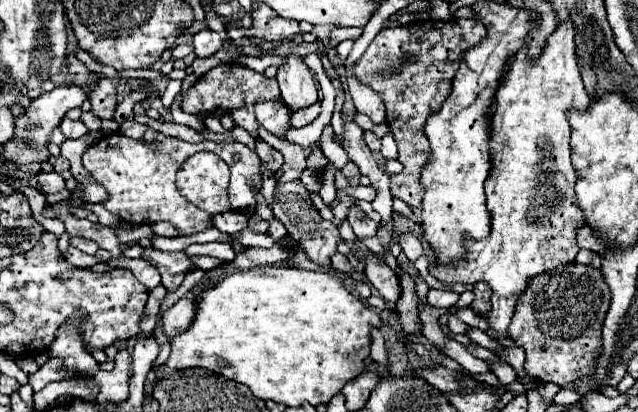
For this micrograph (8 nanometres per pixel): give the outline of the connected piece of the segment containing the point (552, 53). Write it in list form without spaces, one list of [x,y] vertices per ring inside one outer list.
[[[567,18],[559,22],[555,32],[547,38],[541,54],[533,60],[523,46],[511,62],[511,70],[507,72],[507,80],[501,82],[495,94],[495,110],[491,120],[491,170],[485,182],[487,194],[487,210],[491,218],[491,234],[481,242],[467,242],[467,256],[459,264],[439,266],[431,264],[429,272],[445,285],[454,283],[472,284],[487,282],[491,288],[491,308],[481,314],[481,318],[489,324],[491,334],[499,338],[507,338],[507,326],[513,318],[515,304],[523,290],[529,286],[531,278],[549,272],[557,266],[569,264],[575,260],[579,252],[575,244],[575,232],[585,224],[583,212],[575,204],[573,184],[577,174],[571,166],[571,124],[569,112],[583,112],[591,104],[589,94],[583,88],[581,72],[577,66],[577,50],[575,50],[575,28],[573,20]]]

